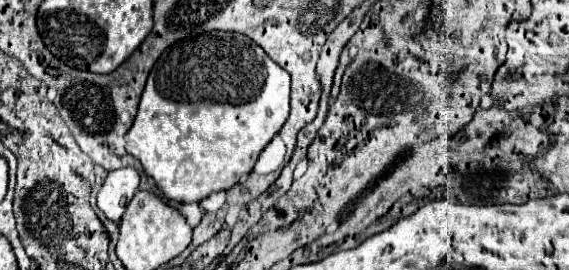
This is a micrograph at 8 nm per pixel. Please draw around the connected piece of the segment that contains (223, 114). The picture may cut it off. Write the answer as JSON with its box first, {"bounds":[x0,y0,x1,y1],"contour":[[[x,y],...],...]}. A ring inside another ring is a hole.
{"bounds":[124,30,290,202],"contour":[[[214,30],[214,32],[200,34],[198,38],[192,38],[192,40],[180,40],[176,44],[172,44],[160,56],[160,60],[154,64],[154,68],[152,68],[152,72],[148,76],[146,88],[142,92],[138,114],[134,118],[132,128],[126,132],[124,140],[126,140],[128,154],[132,154],[134,158],[138,158],[142,162],[144,172],[156,180],[156,186],[164,192],[164,196],[168,200],[174,200],[174,202],[200,202],[206,196],[210,196],[212,192],[230,190],[234,184],[238,184],[242,174],[250,174],[256,160],[258,160],[258,156],[260,156],[260,152],[280,132],[280,128],[284,126],[288,114],[290,114],[290,76],[284,72],[284,68],[280,68],[276,62],[272,62],[270,56],[258,44],[254,44],[250,38],[246,38],[242,34],[230,34],[230,32],[222,34],[220,30]]]}

